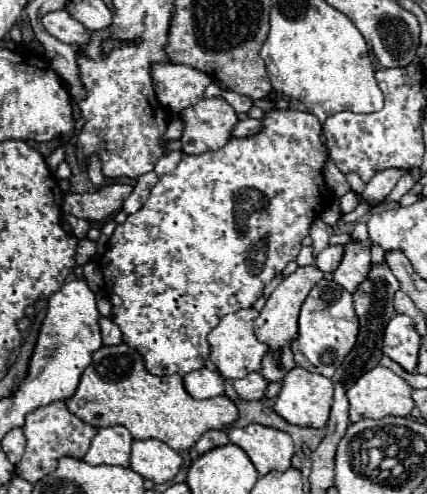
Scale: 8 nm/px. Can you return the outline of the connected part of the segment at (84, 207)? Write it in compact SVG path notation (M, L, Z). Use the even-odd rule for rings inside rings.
M128 184L102 186L92 194L68 192L62 200L62 210L88 222L102 222L122 208L122 202L130 196L130 192L132 186Z

